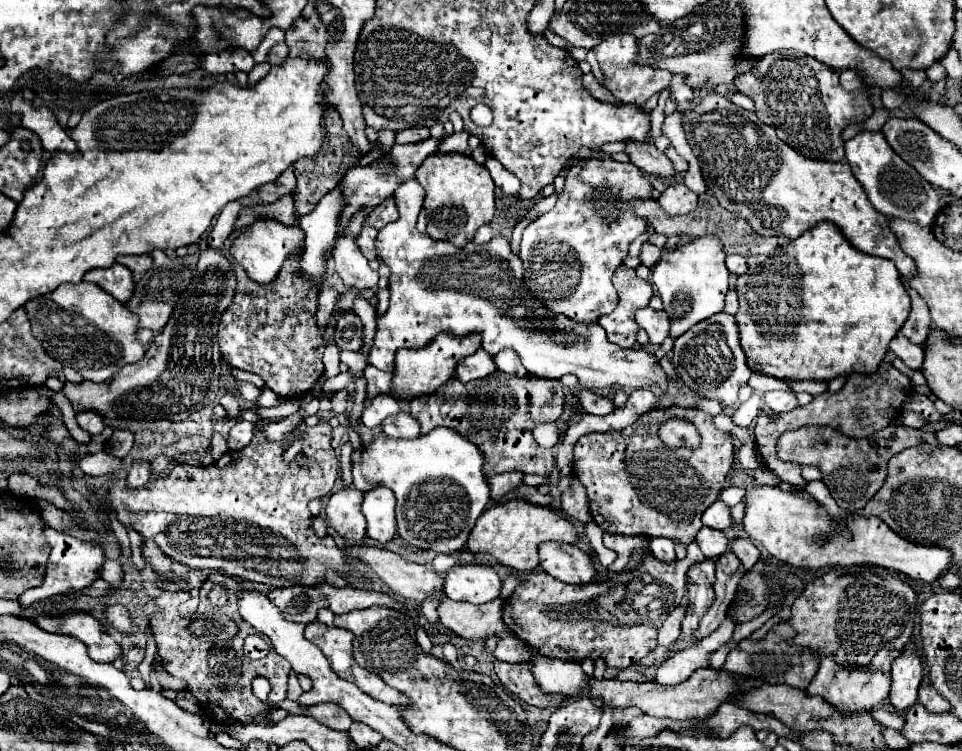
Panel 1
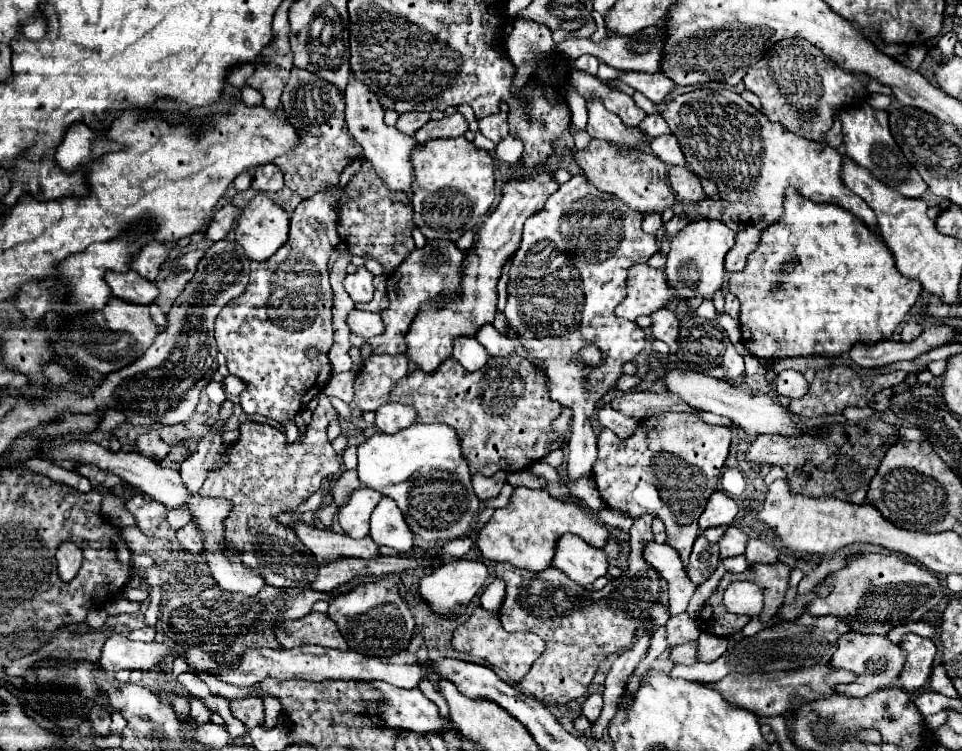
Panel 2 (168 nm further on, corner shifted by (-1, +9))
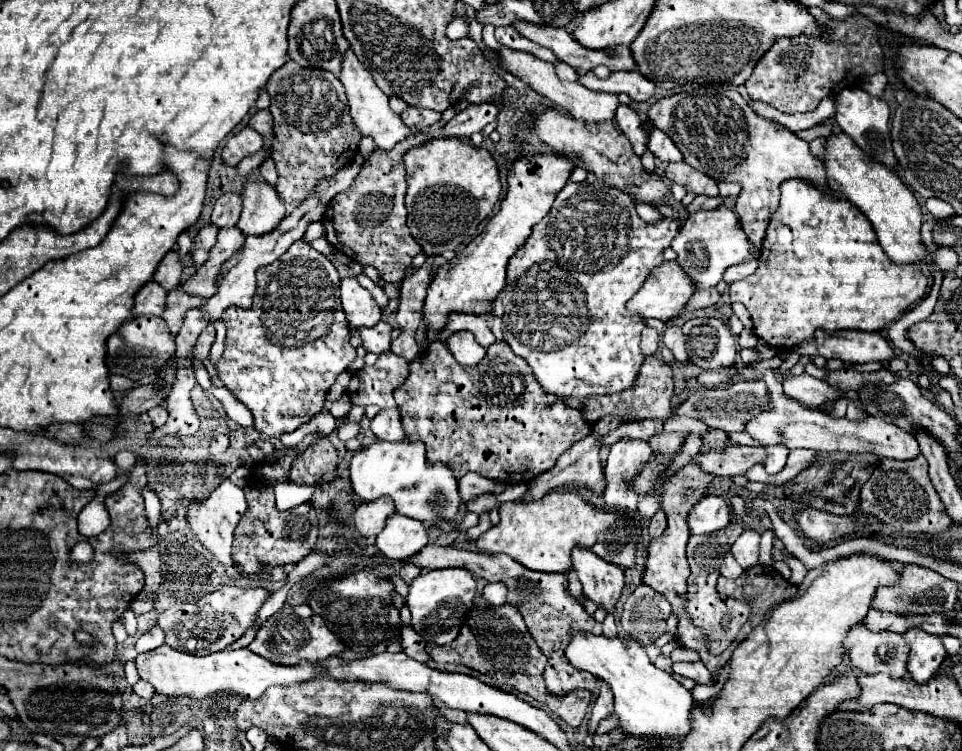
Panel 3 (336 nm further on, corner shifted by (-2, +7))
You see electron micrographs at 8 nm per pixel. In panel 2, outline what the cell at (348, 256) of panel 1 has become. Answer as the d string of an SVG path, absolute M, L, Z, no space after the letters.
M358 267L354 275L344 277L344 289L354 303L370 303L374 295L374 275L366 267Z

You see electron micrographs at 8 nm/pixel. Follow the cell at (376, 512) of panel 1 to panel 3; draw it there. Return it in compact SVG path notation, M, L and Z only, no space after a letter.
M393 513L387 517L383 531L377 535L377 549L389 559L407 559L427 545L427 527L417 519Z

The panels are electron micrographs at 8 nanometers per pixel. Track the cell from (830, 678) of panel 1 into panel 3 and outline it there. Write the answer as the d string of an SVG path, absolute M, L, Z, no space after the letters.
M855 625L847 633L847 659L851 669L875 675L887 673L893 679L905 677L907 671L907 643L897 633L869 633L867 629Z

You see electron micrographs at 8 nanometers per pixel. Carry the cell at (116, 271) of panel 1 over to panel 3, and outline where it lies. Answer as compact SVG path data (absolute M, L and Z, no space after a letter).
M155 281L145 283L135 293L133 315L161 315L165 309L165 297L167 291L163 291L163 287L159 287Z

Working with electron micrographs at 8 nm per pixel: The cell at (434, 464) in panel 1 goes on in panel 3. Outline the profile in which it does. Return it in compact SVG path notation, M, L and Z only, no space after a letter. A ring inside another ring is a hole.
M375 441L353 455L349 469L351 487L359 501L373 501L381 495L389 495L395 501L395 511L399 515L419 519L425 527L441 527L443 521L455 523L463 503L457 477L445 463L429 463L423 443ZM405 483L411 483L411 487Z

